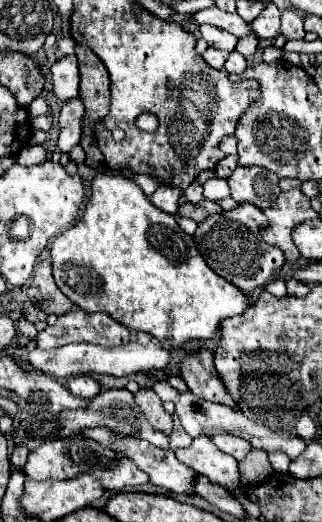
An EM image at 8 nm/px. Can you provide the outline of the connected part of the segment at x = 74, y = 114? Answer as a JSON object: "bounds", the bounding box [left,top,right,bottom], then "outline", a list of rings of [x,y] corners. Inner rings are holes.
{"bounds":[58,97,84,153],"outline":[[[78,97],[66,101],[64,107],[60,109],[60,139],[58,139],[58,149],[62,153],[68,153],[76,143],[80,143],[82,117],[84,117],[84,107],[82,107],[82,101]]]}

